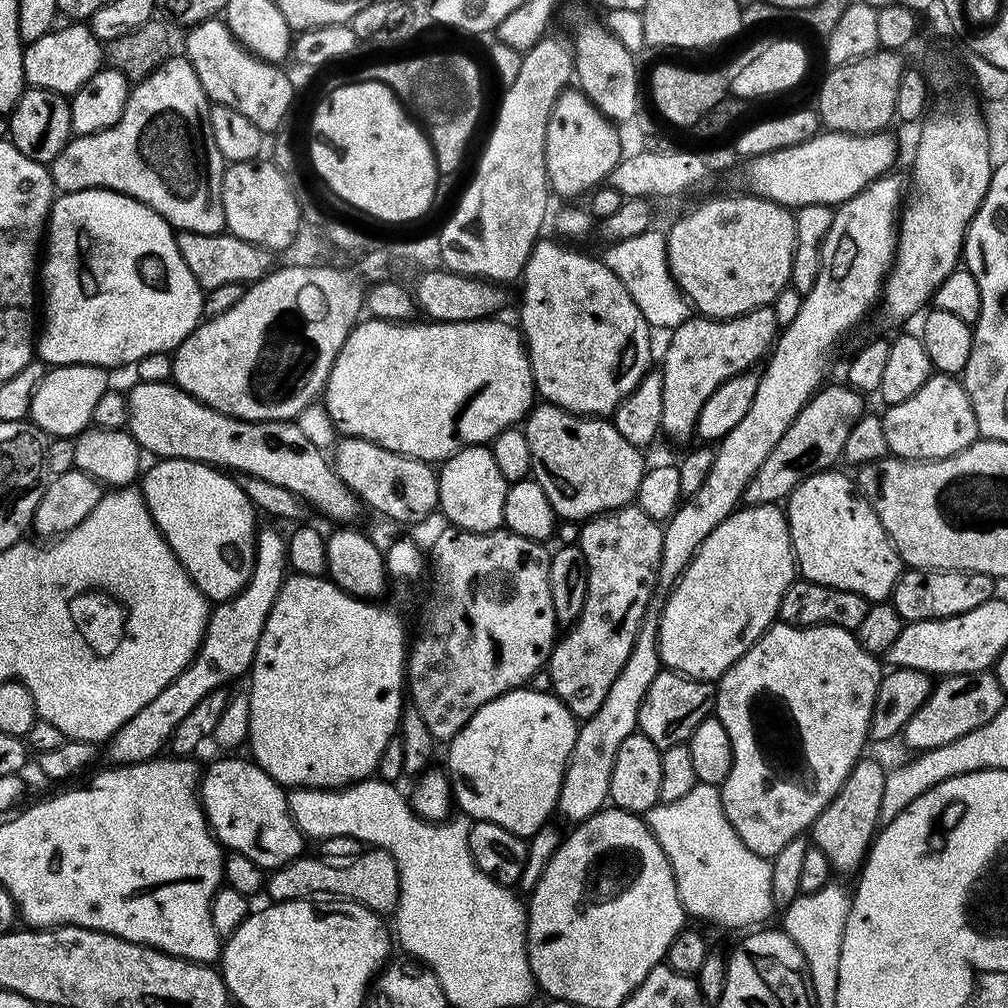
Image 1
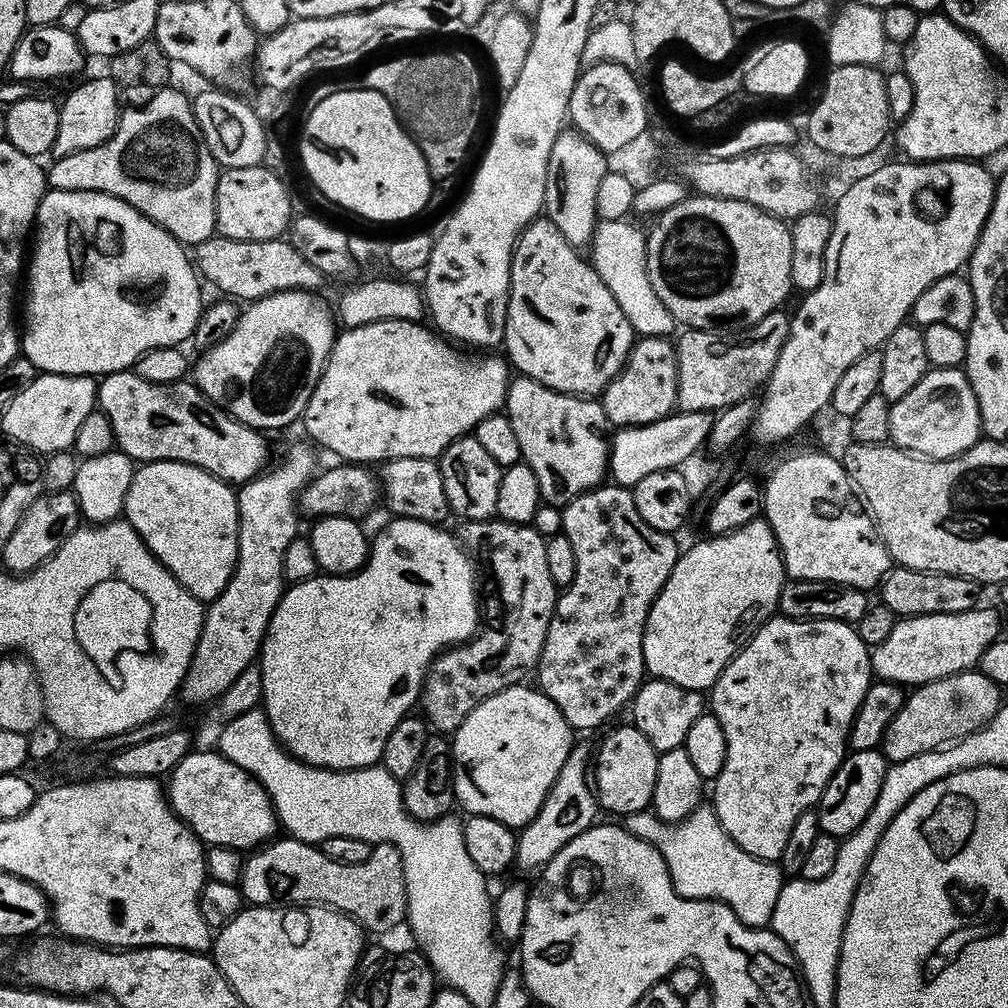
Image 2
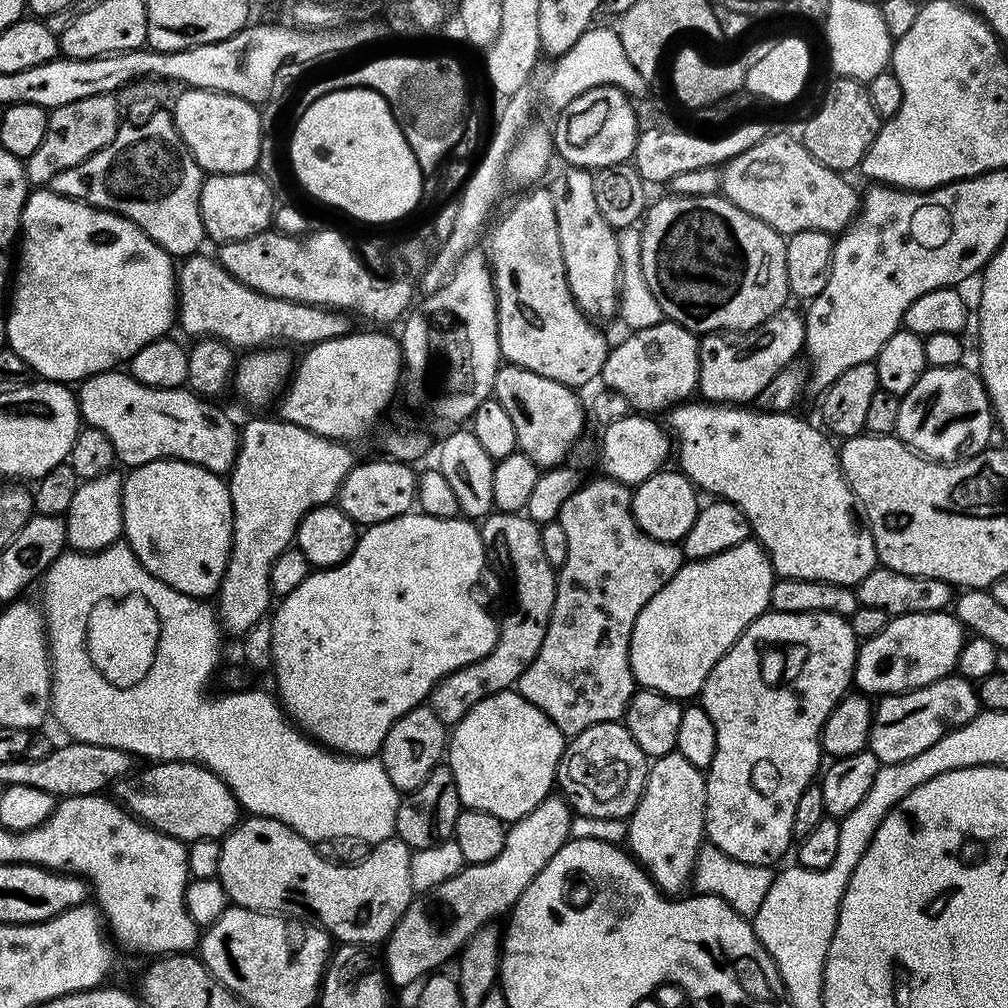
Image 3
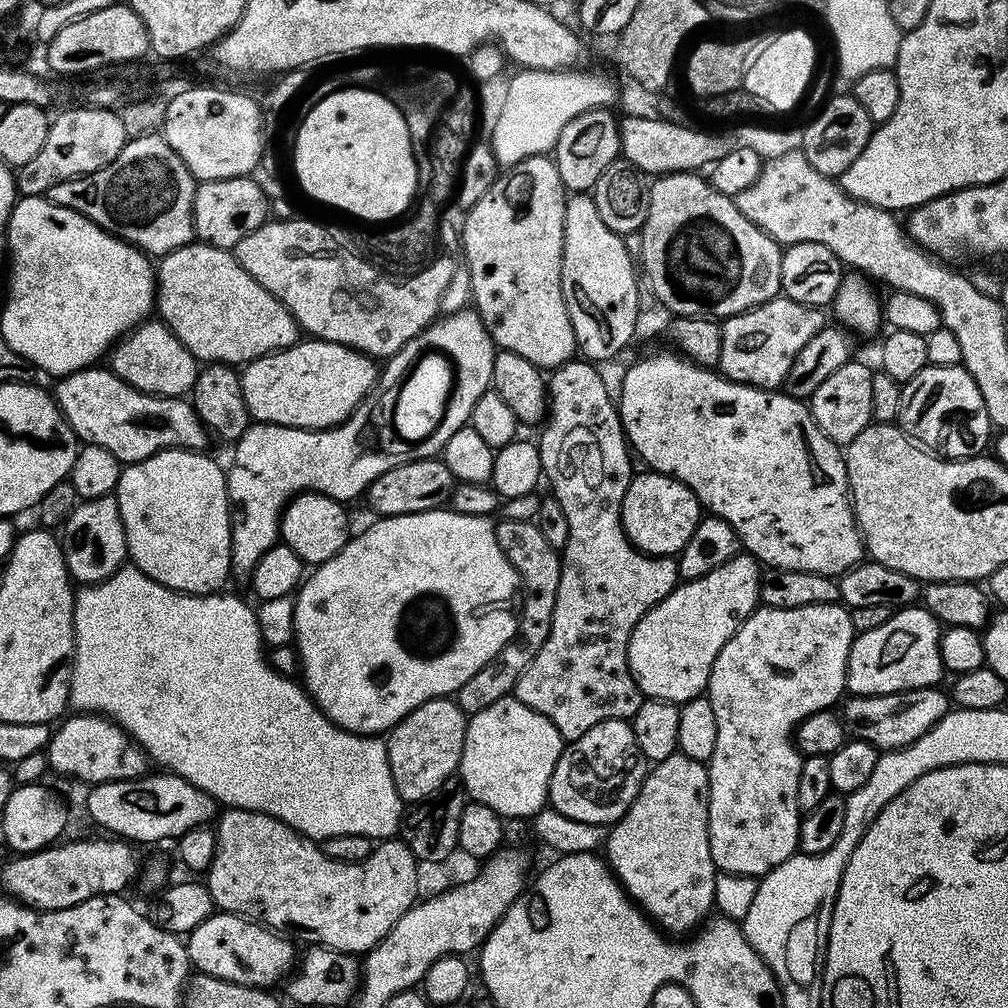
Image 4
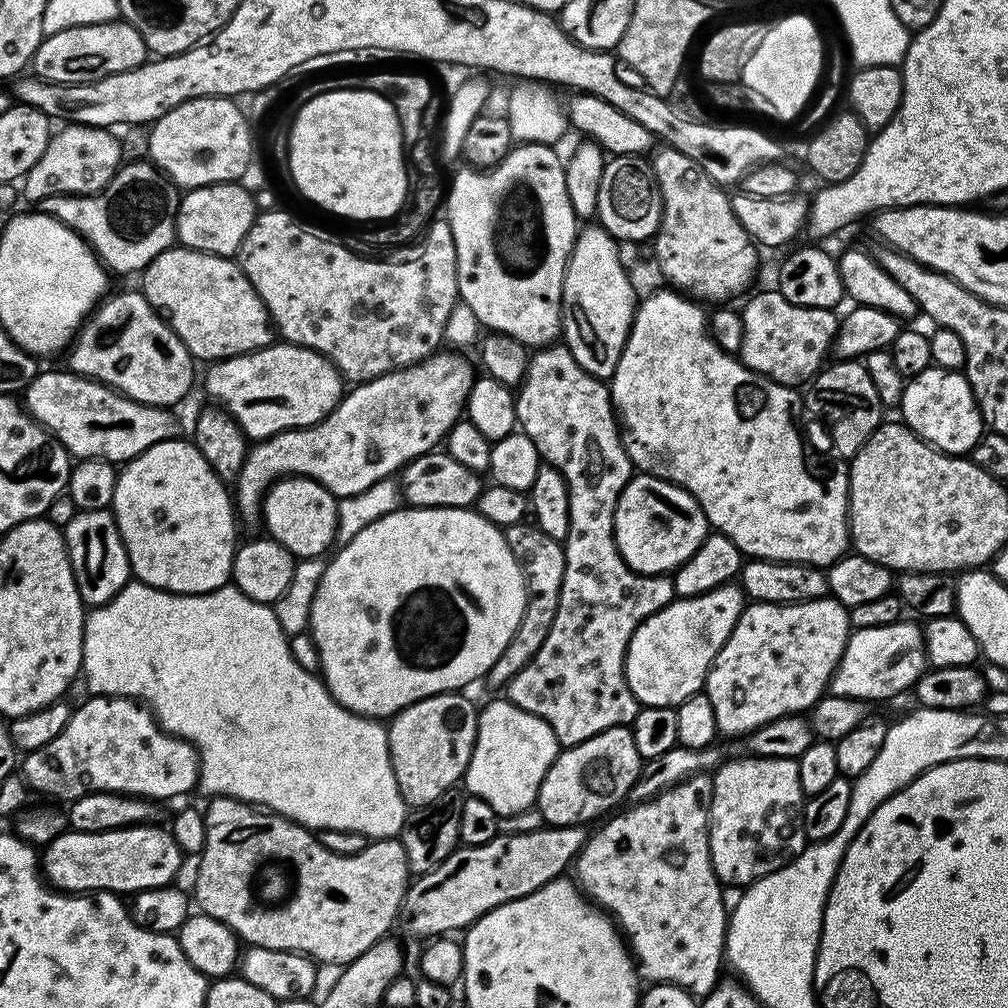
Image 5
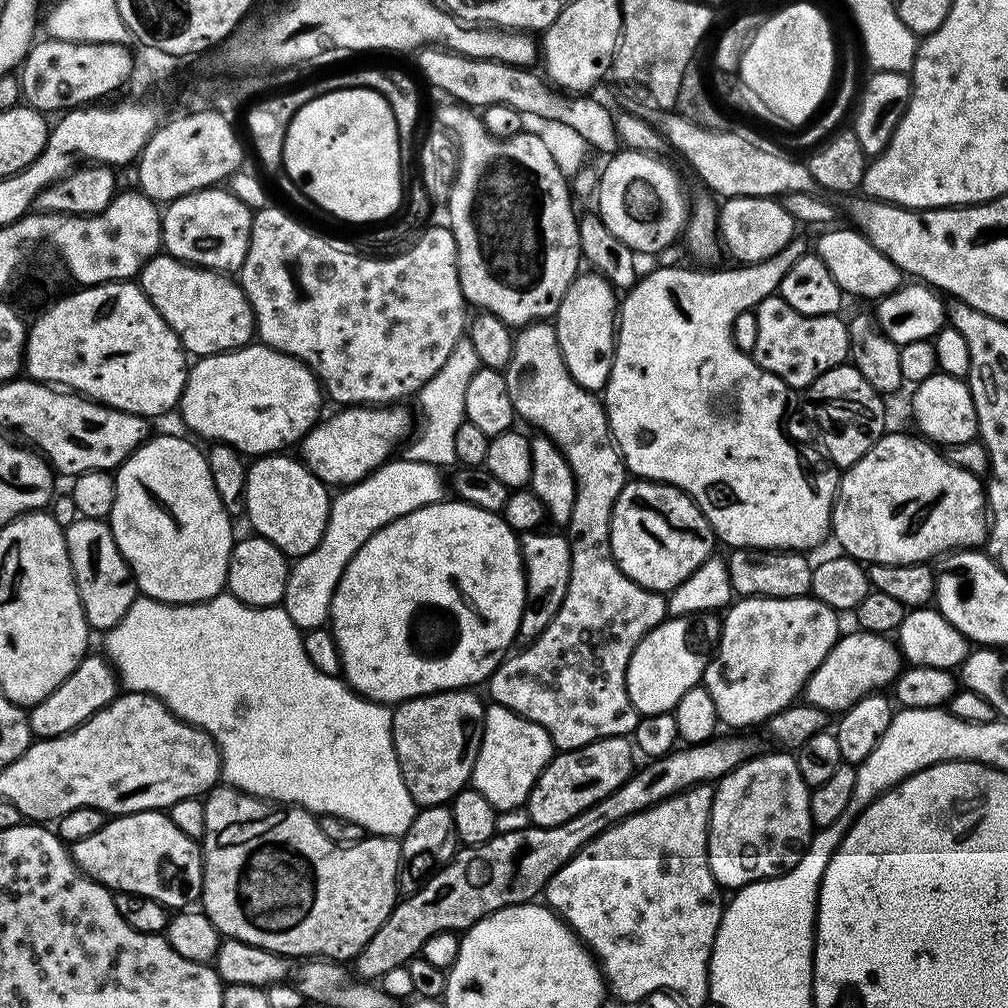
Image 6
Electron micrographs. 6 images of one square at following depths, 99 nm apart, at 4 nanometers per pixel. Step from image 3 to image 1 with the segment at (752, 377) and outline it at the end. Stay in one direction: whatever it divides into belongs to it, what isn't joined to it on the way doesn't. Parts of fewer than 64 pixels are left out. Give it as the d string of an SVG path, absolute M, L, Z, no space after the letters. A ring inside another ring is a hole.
M771 306L755 308L741 316L729 316L727 320L696 314L671 329L664 365L658 368L662 378L660 426L663 435L676 440L691 437L696 430L699 411L715 388L741 370L756 366L756 363L759 365L769 355L777 335L778 325Z

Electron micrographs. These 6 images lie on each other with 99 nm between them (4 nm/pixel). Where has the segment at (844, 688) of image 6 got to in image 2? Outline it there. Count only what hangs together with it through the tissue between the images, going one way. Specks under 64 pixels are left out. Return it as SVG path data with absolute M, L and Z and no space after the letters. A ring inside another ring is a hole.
M977 606L962 614L930 614L897 619L886 642L871 649L873 673L881 681L919 686L955 672L972 670L982 654L1001 635L1000 616L992 608Z

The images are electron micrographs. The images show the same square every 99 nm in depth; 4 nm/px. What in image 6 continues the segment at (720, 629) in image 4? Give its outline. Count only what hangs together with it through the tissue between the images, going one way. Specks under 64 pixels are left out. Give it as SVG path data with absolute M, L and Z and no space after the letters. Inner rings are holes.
M711 612L665 618L638 642L630 658L626 686L630 702L641 716L672 712L682 694L703 681L708 662L720 643L721 623L721 617Z

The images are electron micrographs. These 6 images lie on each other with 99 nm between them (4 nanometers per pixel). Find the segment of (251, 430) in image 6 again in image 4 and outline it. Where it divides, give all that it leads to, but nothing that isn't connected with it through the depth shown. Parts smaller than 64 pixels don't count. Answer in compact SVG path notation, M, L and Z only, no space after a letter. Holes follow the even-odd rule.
M319 338L307 339L301 339L290 348L281 348L270 356L259 356L243 365L239 373L241 390L253 421L316 430L322 424L320 400L330 399L332 391L341 392L352 401L367 393L370 387L369 357L346 344L335 344Z

